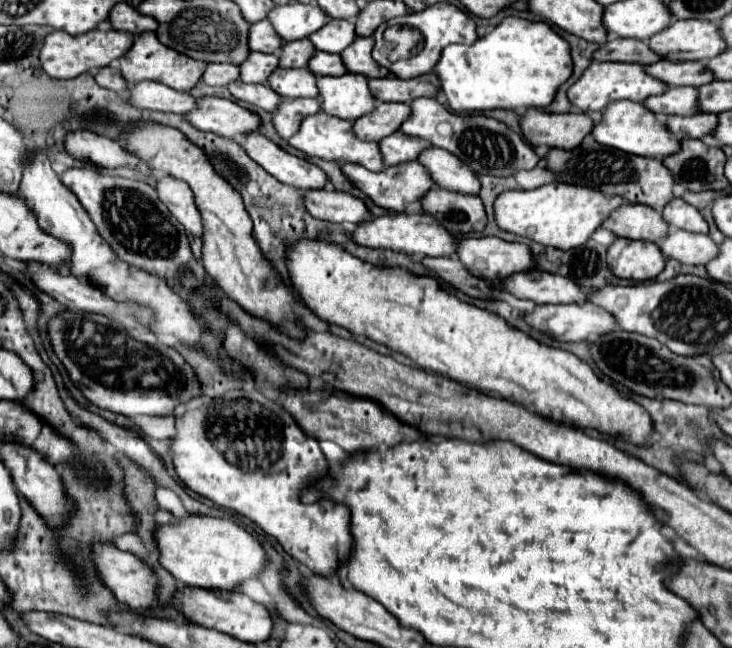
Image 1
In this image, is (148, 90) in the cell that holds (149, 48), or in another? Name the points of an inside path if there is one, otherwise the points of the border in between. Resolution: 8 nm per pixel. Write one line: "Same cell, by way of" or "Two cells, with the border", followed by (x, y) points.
Two cells, with the border (129, 86), (141, 83), (142, 81), (157, 81), (163, 83), (164, 85), (167, 85), (168, 87), (171, 87), (172, 89), (190, 92)

